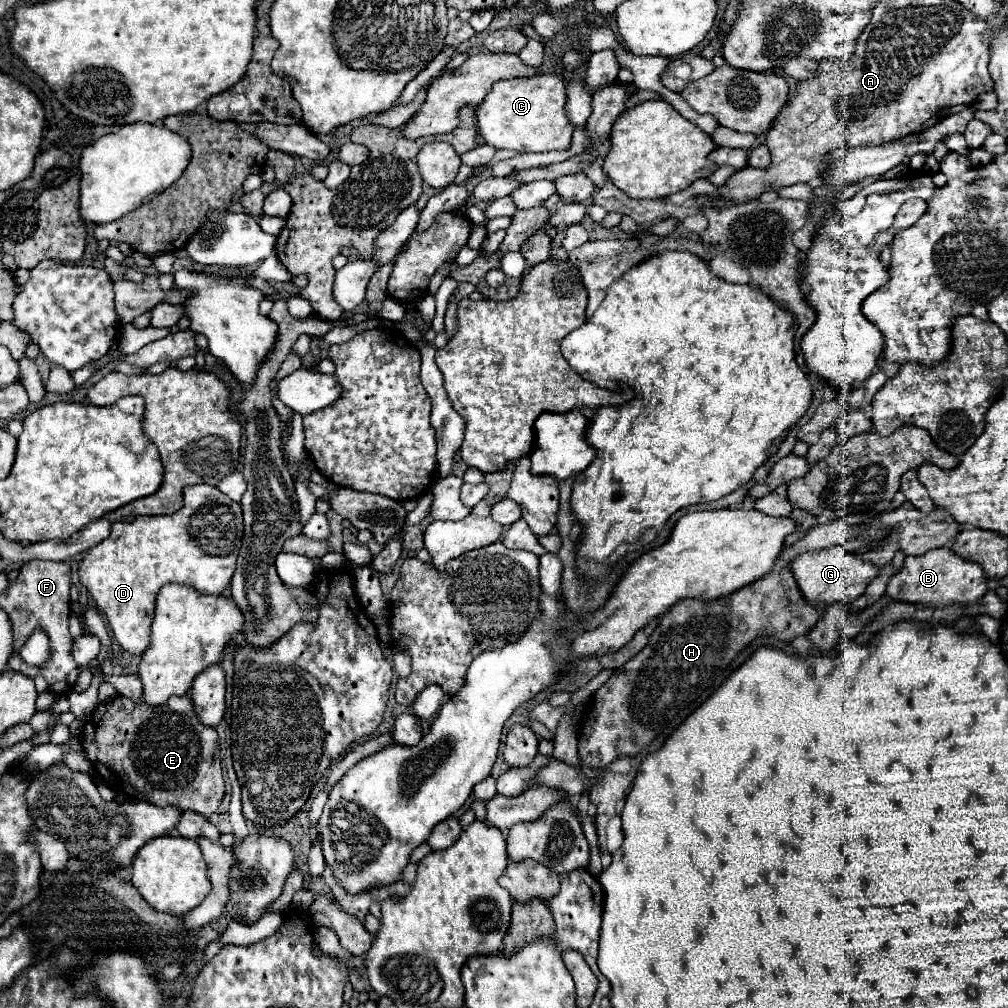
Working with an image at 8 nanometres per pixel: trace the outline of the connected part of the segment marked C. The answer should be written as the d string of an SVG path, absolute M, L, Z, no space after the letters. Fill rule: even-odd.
M557 74L531 78L509 78L493 84L489 96L477 106L477 132L481 140L497 150L551 152L567 150L573 126L565 118L565 80Z

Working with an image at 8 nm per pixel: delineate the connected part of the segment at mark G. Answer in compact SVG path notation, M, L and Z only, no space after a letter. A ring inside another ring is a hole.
M831 546L831 548L821 548L821 550L811 550L805 554L799 554L791 564L789 564L799 590L811 604L831 604L831 602L853 602L857 596L865 592L865 586L879 574L879 566L867 564L857 554L849 554L841 546Z

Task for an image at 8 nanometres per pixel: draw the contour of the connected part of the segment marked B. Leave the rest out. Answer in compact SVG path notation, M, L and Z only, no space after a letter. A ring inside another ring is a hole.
M937 548L923 556L907 556L903 568L889 580L887 594L901 602L921 602L921 604L969 604L979 600L987 592L987 578L983 570L973 560L963 560L955 556L949 548Z

